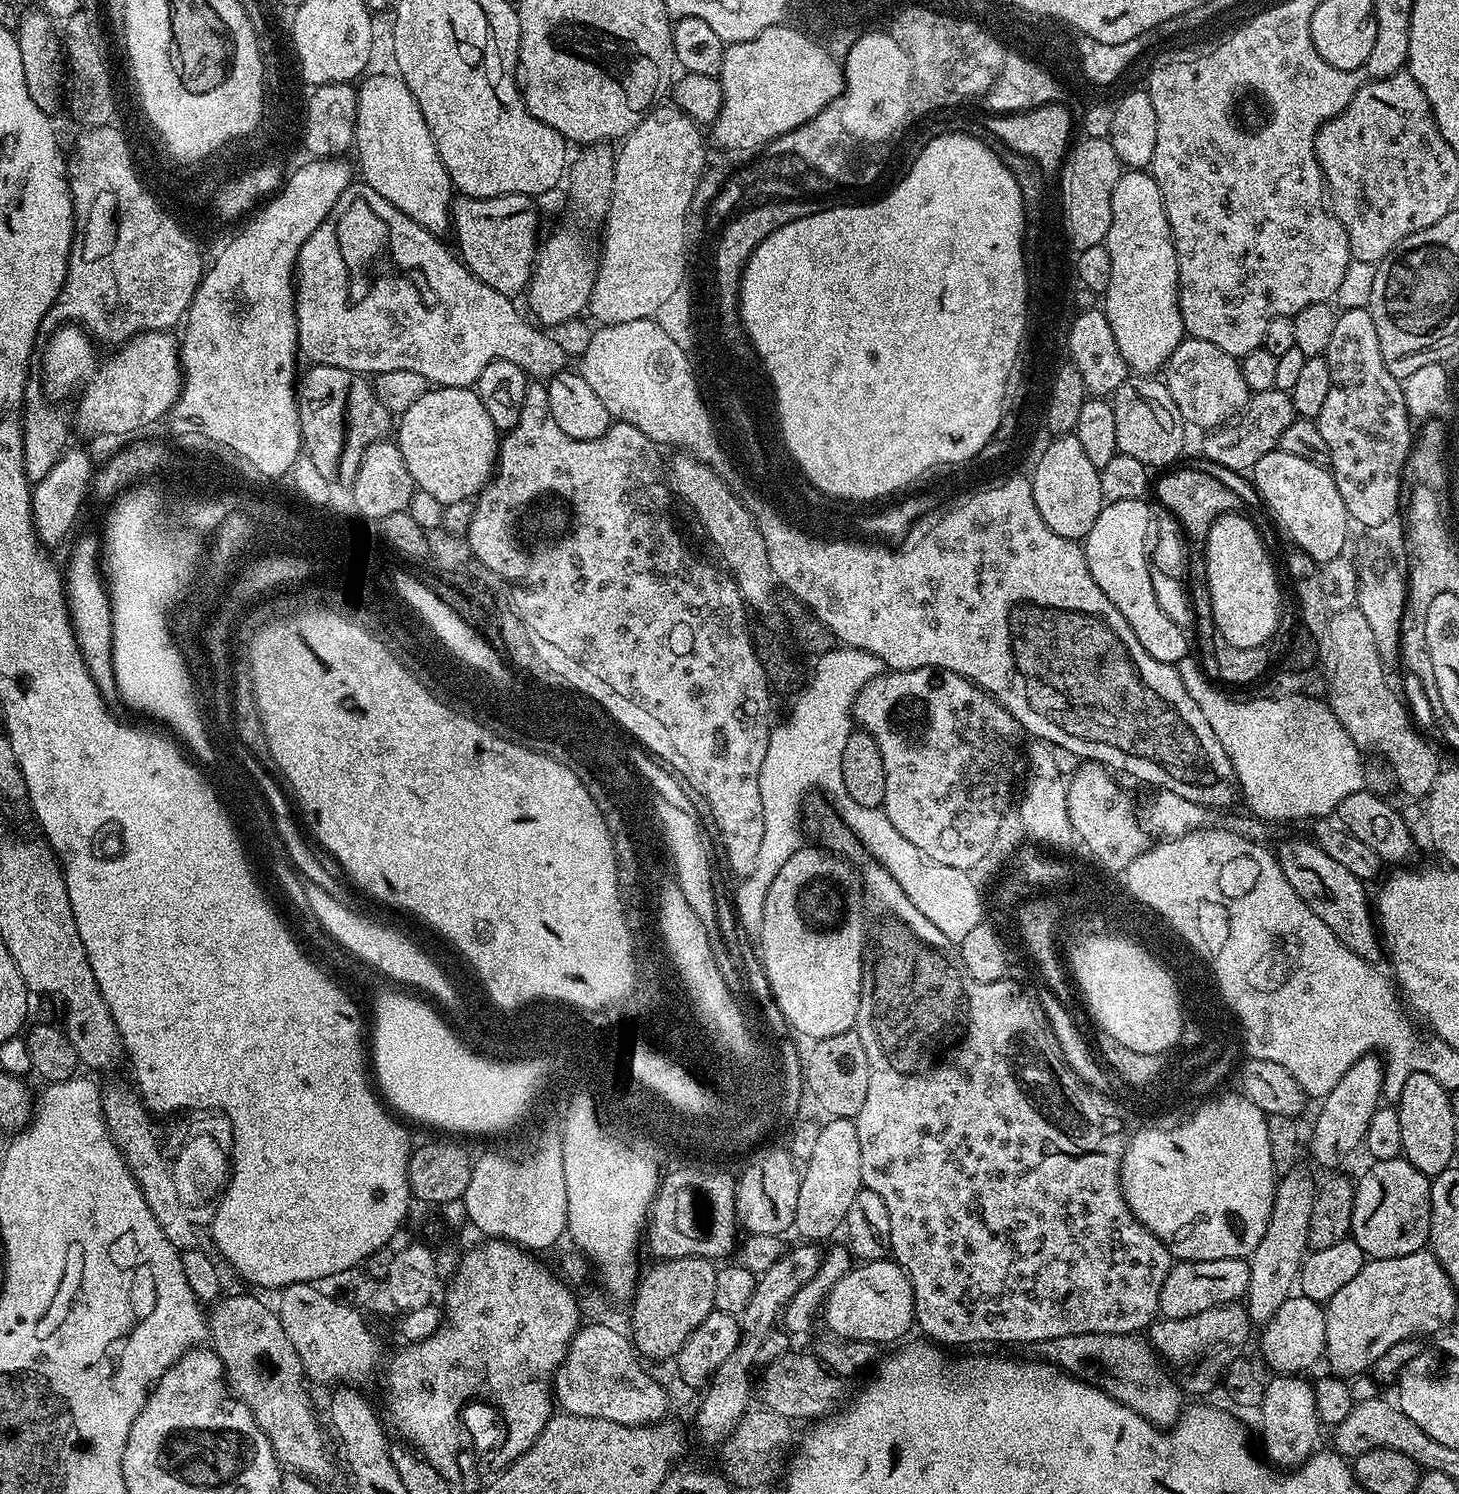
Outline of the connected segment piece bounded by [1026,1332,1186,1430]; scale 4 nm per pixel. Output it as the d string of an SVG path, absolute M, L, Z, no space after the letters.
M1127 1332L1126 1334L1066 1334L1066 1338L1046 1338L1042 1342L1027 1345L1026 1356L1029 1360L1041 1360L1044 1364L1052 1364L1069 1376L1085 1380L1100 1388L1107 1396L1113 1396L1118 1402L1134 1410L1142 1418L1162 1429L1169 1429L1180 1418L1186 1407L1186 1393L1174 1379L1173 1373L1162 1363L1152 1350L1151 1344L1143 1335Z

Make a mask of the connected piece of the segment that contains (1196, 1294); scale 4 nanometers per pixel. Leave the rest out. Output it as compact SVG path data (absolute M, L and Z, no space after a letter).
M1218 1258L1217 1260L1182 1260L1173 1263L1172 1269L1166 1274L1166 1282L1162 1282L1159 1315L1165 1320L1181 1320L1194 1314L1202 1314L1202 1310L1210 1310L1219 1304L1230 1304L1239 1301L1248 1291L1250 1270L1248 1260L1241 1258Z

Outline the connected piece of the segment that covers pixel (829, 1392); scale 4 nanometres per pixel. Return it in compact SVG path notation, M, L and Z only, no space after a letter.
M792 1350L771 1361L765 1368L768 1369L761 1376L759 1373L758 1376L759 1403L774 1414L782 1414L790 1422L797 1422L796 1420L815 1421L819 1417L837 1411L845 1399L845 1381L835 1372L825 1368L815 1355L803 1356L802 1353Z

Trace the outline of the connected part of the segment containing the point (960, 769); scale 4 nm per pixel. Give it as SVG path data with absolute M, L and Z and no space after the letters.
M919 668L905 672L885 671L860 691L852 707L852 714L855 723L863 731L870 733L878 742L878 750L882 754L882 766L886 770L886 794L882 807L884 813L890 818L890 822L894 822L894 830L898 830L898 834L902 834L902 838L914 842L914 846L918 846L918 850L922 850L925 860L942 862L942 866L954 866L965 870L972 870L975 864L982 863L991 854L992 847L995 846L996 839L1000 836L1000 827L1004 828L1006 824L1004 815L1007 814L1006 798L1009 797L1008 783L1013 749L1022 746L1020 723L989 692L984 692L971 680L941 668Z

